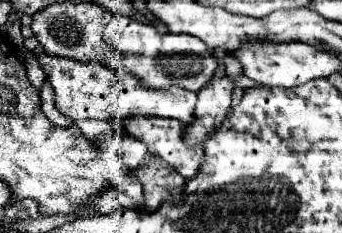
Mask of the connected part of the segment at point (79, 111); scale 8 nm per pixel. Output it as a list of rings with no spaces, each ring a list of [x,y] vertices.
[[[41,53],[37,55],[39,65],[45,71],[47,81],[55,89],[55,105],[57,109],[71,117],[73,121],[77,119],[101,119],[111,125],[119,125],[125,119],[133,117],[169,117],[169,119],[179,119],[183,123],[195,121],[195,103],[197,103],[197,93],[187,91],[179,85],[171,87],[147,87],[139,77],[127,71],[113,71],[107,65],[101,65],[97,61],[73,61],[65,57],[55,57]]]

